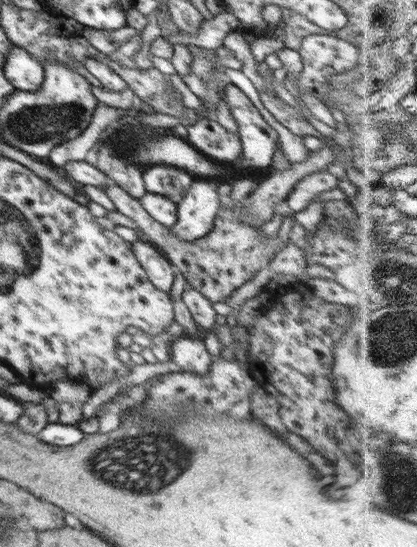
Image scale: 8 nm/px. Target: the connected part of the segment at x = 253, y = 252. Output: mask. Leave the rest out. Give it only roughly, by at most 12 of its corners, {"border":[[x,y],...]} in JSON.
{"border":[[116,183],[103,190],[184,276],[224,303],[286,248],[243,202],[196,241],[176,237]]}

